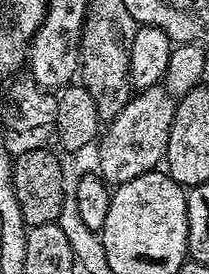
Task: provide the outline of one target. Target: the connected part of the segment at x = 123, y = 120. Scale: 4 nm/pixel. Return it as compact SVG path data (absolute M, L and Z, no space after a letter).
M161 84L142 88L130 97L118 116L108 121L99 140L101 149L97 152L97 164L101 167L99 175L105 183L116 186L131 182L131 178L154 171L164 161L176 109L177 100Z

